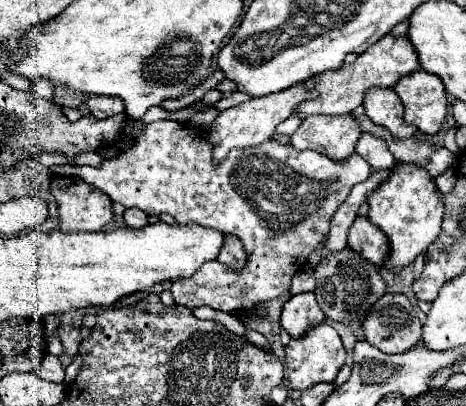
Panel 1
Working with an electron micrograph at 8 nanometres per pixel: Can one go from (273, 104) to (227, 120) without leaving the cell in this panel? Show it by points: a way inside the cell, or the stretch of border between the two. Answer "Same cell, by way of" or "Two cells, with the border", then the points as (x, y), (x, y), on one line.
Same cell, by way of (260, 118), (227, 123)

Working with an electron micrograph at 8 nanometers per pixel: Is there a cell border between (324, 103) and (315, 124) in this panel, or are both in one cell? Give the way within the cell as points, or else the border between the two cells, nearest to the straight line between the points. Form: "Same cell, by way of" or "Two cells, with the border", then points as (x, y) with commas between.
Two cells, with the border (303, 118), (317, 114), (331, 116), (350, 114)

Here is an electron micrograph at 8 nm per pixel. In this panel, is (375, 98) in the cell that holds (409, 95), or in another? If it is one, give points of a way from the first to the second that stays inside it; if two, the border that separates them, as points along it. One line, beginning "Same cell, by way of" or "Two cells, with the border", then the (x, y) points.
Two cells, with the border (394, 88), (398, 97), (400, 97), (400, 101), (402, 101), (404, 121), (407, 124), (416, 125), (419, 130)

